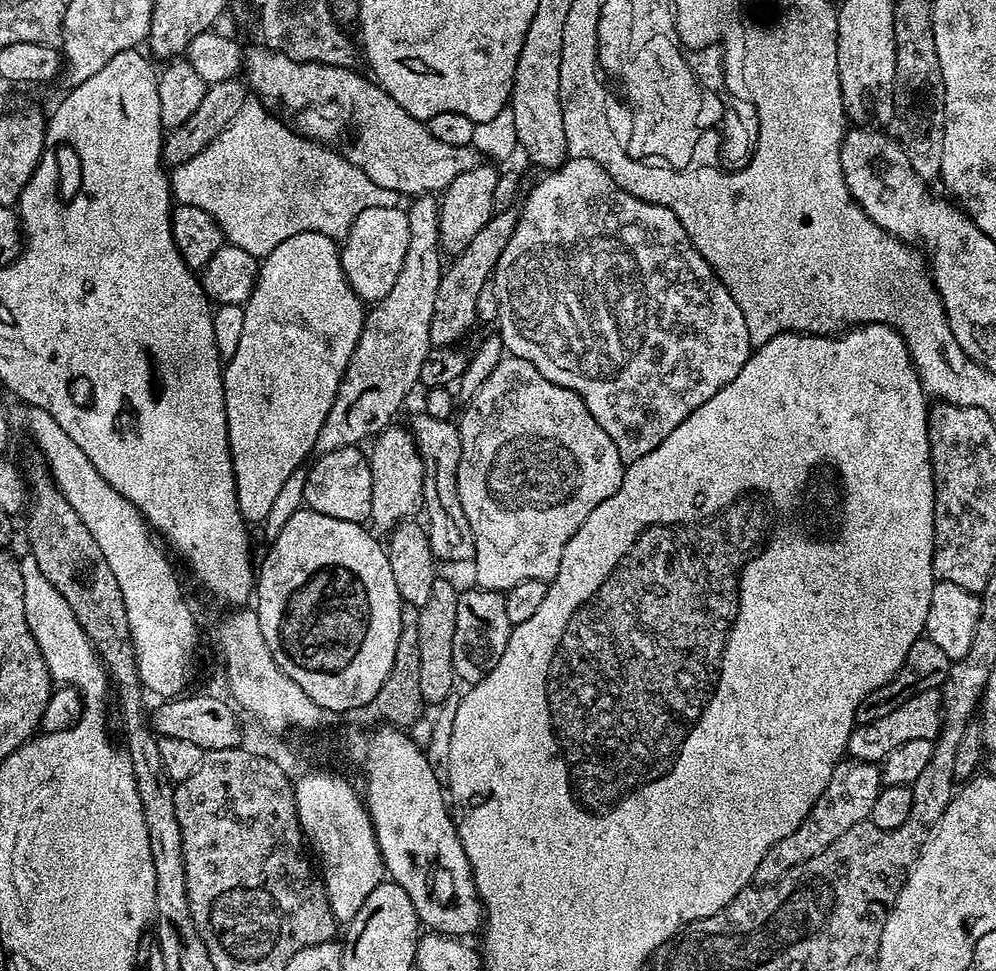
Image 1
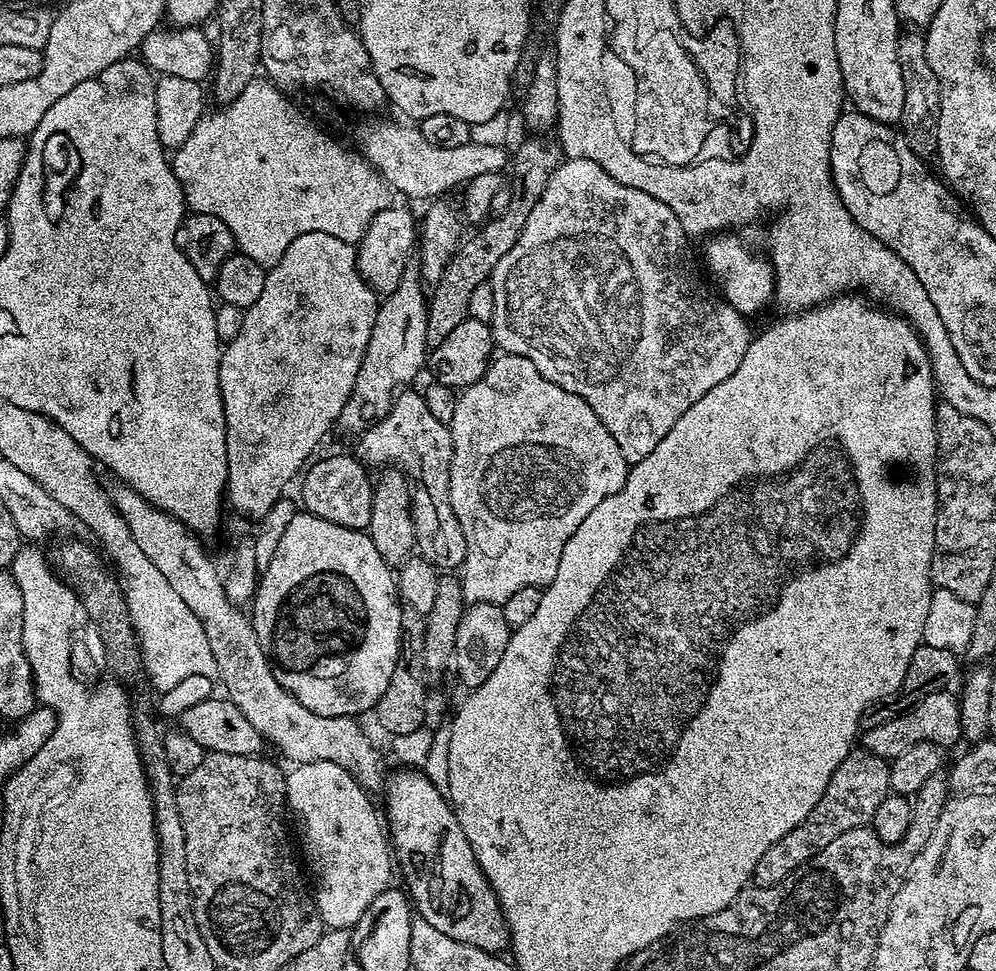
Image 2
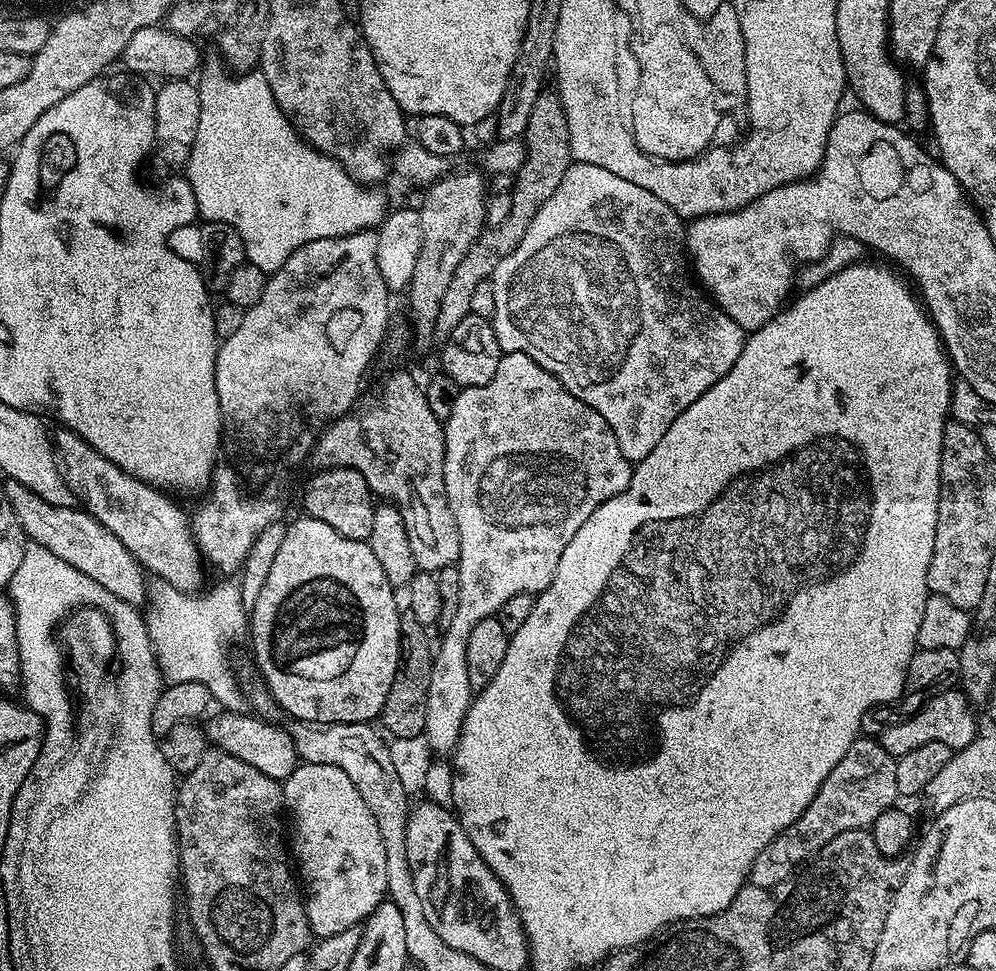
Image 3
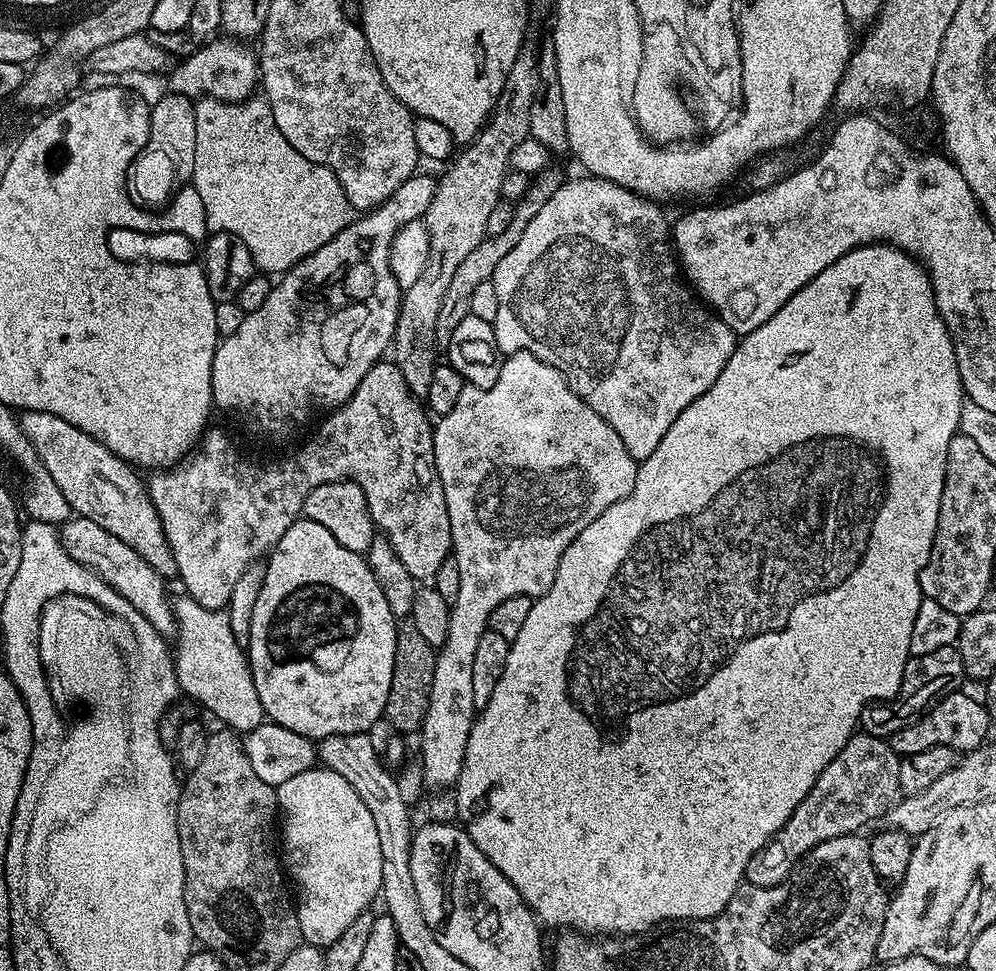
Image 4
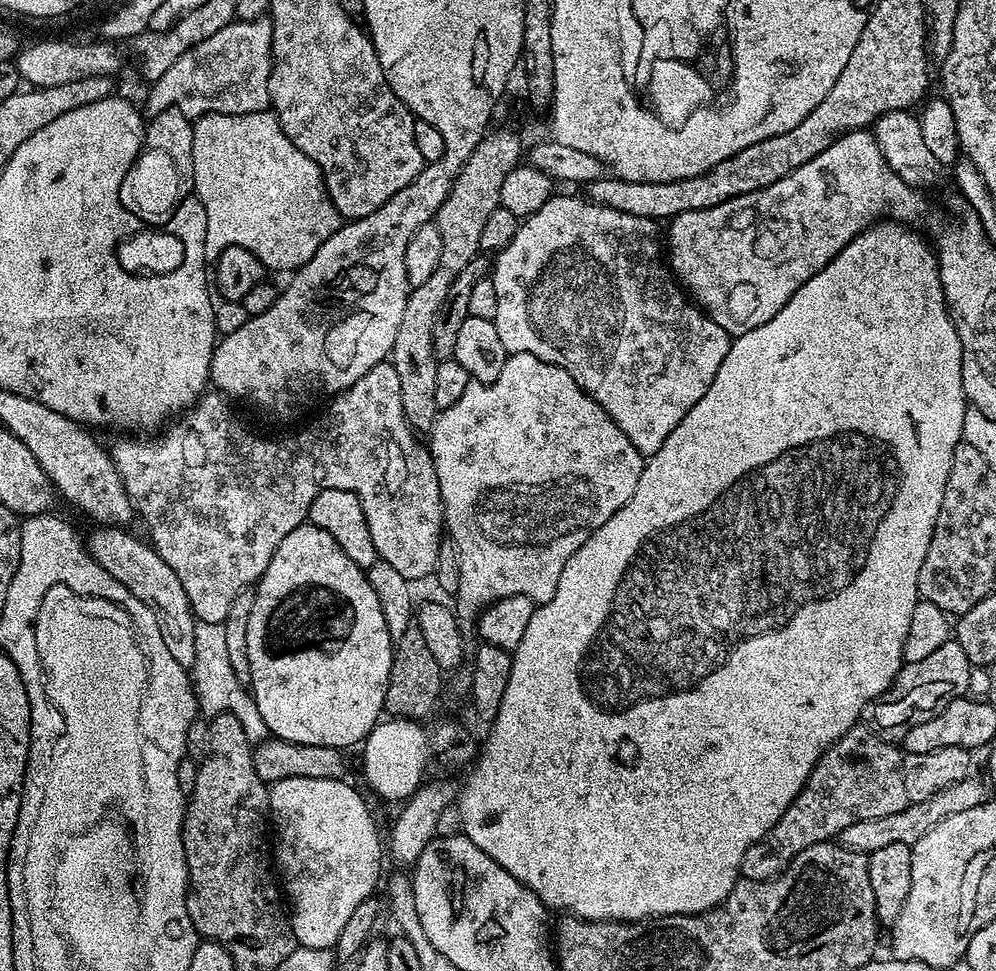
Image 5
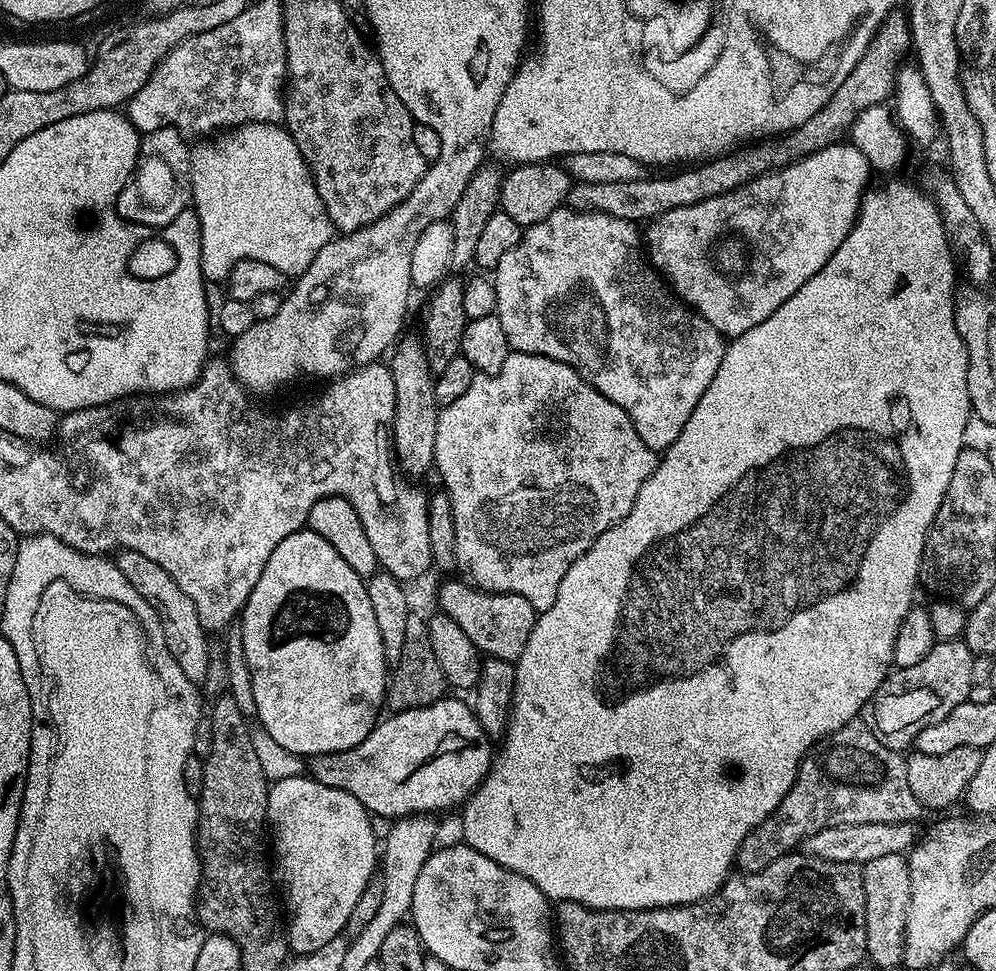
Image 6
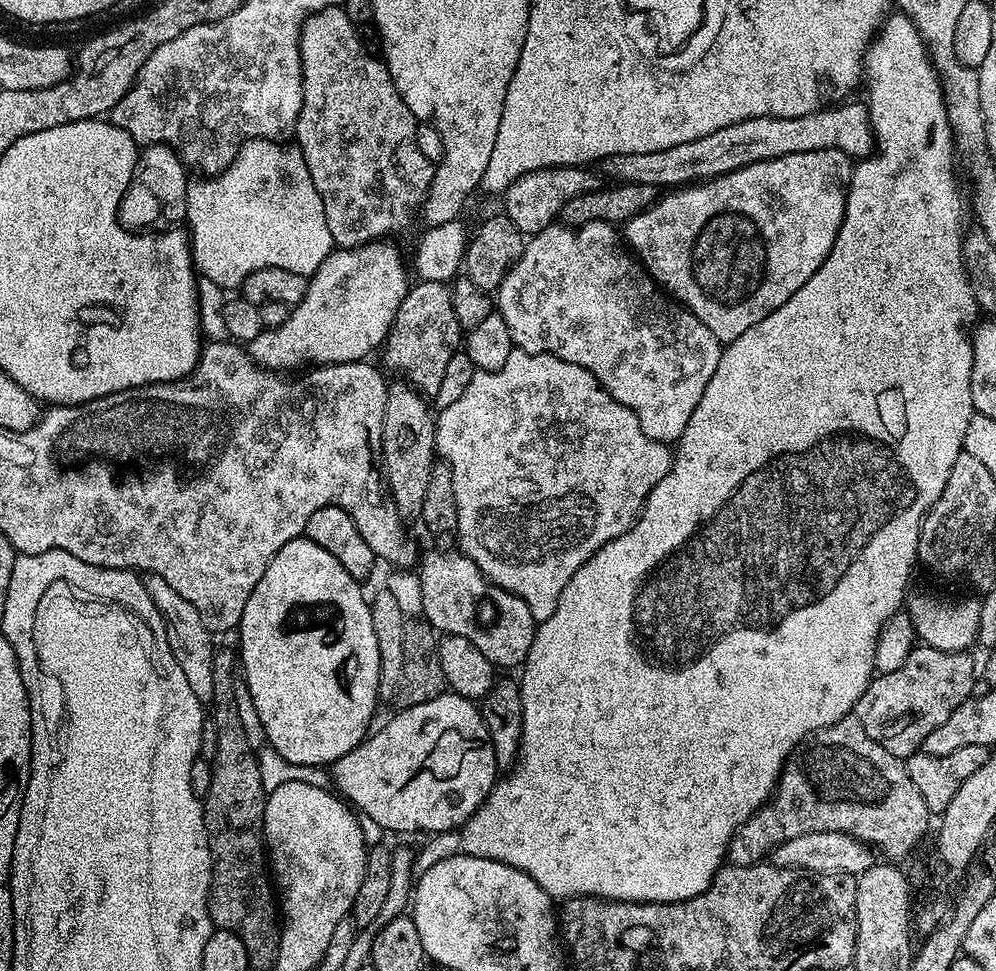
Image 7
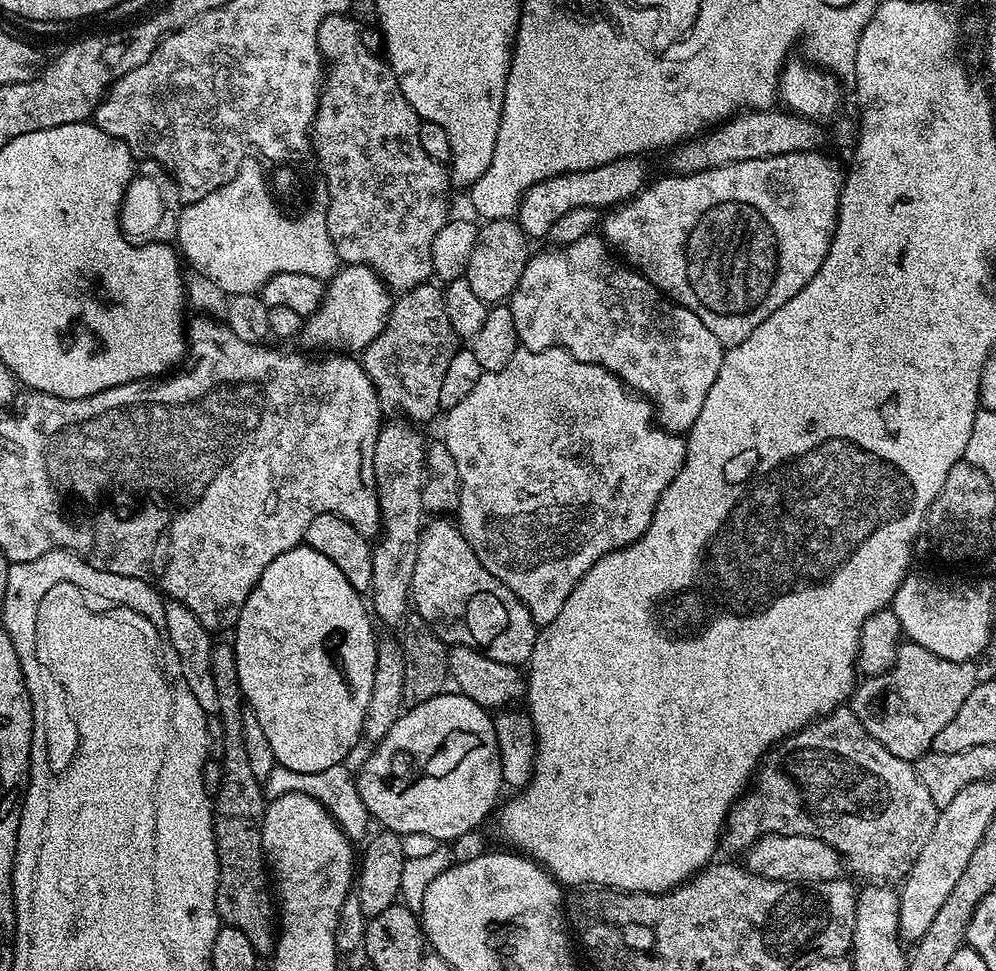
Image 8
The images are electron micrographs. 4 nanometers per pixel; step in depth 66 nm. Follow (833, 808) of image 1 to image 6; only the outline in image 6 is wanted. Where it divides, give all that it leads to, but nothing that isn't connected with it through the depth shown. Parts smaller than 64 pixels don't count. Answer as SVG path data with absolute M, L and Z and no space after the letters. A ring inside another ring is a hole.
M863 722L844 724L828 737L819 751L800 761L794 786L790 786L786 798L738 846L735 867L742 872L766 870L770 862L797 851L818 830L830 826L915 821L922 809L910 791L904 761L901 753L882 746Z

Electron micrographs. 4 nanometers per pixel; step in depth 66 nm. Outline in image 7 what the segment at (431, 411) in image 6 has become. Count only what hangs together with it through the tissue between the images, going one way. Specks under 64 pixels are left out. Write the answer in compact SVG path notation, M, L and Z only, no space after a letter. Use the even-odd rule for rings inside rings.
M407 382L393 383L388 389L386 414L382 418L382 442L378 463L382 479L401 517L419 517L422 498L426 498L426 482L438 462L436 451L436 416L429 401Z

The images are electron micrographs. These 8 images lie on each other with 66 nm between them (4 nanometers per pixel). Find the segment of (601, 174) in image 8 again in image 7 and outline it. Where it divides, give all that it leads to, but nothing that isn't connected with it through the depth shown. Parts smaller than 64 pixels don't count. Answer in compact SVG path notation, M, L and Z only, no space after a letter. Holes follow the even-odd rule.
M569 166L567 168L543 168L534 170L530 174L522 174L505 192L502 193L504 200L503 215L518 226L518 230L525 237L531 238L537 232L546 230L551 224L557 223L562 206L570 202L570 198L578 198L578 194L594 192L598 187L597 173L584 166Z

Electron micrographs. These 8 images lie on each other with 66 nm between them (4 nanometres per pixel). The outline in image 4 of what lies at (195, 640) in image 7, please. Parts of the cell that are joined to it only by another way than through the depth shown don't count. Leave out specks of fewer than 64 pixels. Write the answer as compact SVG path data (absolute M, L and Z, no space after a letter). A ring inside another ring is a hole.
M77 515L65 520L59 533L66 554L70 554L74 562L98 574L98 578L102 578L102 582L106 582L113 593L116 591L137 612L140 620L150 622L152 632L157 637L176 636L176 617L172 615L173 601L170 596L168 600L165 577L160 576L158 570L154 570L154 566L150 566L150 562L146 562L146 558L138 554L138 550L126 546L122 538L114 538L110 530L102 530L98 522L90 522L90 518Z

